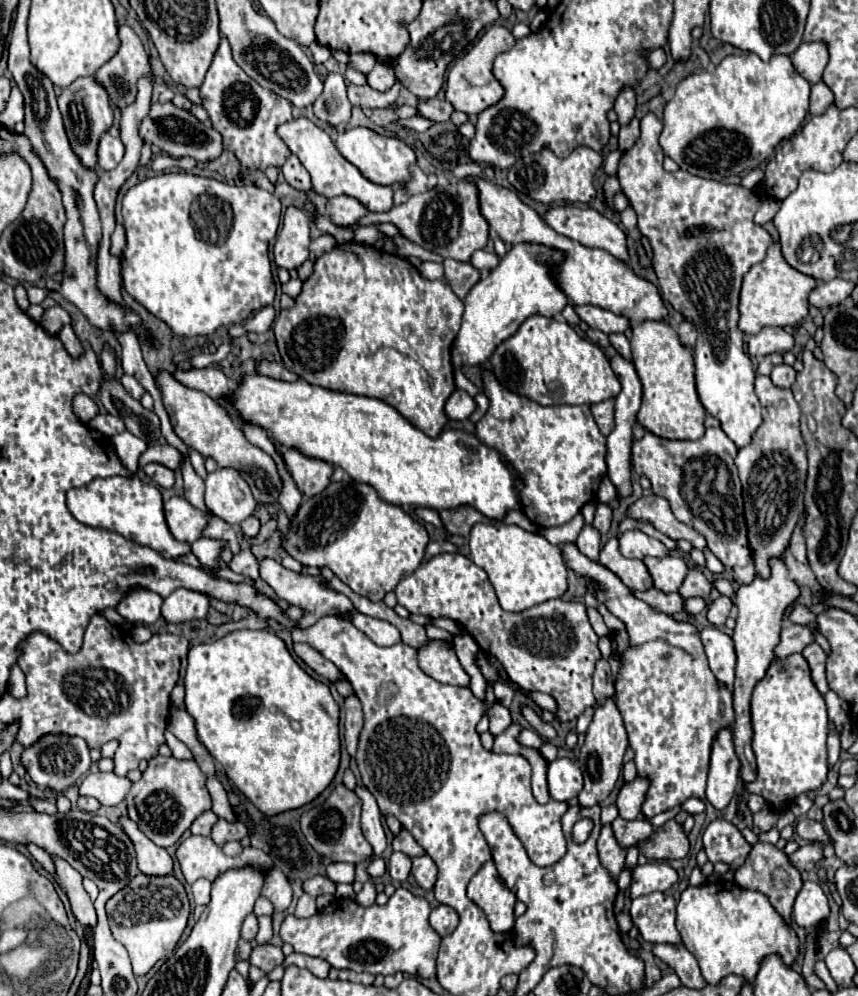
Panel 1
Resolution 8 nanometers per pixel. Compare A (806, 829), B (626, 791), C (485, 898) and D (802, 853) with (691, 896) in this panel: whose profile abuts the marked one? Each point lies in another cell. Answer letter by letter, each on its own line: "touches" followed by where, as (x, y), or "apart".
A: apart
B: apart
C: apart
D: apart

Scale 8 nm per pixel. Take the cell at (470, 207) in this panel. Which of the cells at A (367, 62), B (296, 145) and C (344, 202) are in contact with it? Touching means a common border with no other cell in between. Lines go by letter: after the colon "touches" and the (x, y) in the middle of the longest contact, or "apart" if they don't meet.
A: apart
B: touches (382, 210)
C: touches (361, 217)

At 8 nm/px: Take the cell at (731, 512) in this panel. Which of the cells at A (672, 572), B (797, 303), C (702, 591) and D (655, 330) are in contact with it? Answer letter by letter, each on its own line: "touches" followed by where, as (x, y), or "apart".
A: apart
B: apart
C: apart
D: touches (675, 439)

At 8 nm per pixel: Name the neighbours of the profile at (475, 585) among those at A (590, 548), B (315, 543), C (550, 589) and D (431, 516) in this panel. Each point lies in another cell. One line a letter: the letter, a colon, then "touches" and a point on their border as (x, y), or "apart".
A: apart
B: touches (405, 577)
C: touches (496, 594)
D: apart

